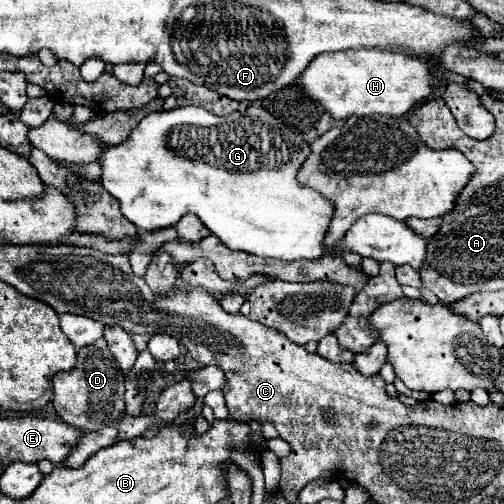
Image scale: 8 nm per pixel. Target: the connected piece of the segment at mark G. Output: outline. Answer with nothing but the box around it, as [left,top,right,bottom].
[100,82,428,270]

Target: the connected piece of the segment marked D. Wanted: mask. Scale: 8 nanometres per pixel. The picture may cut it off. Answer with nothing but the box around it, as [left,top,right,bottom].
[52,346,124,432]

